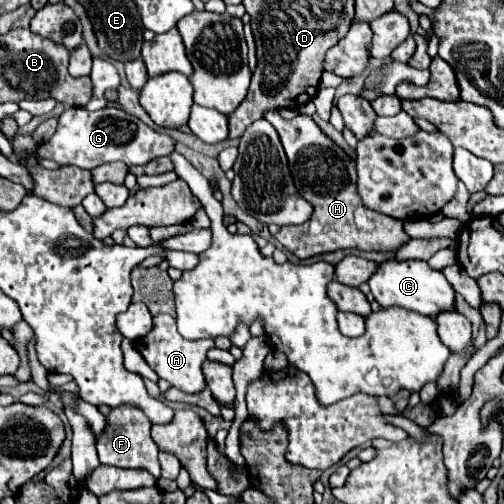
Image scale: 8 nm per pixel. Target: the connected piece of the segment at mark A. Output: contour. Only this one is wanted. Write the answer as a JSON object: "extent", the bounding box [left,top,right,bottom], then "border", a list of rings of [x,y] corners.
{"extent":[133,313,215,393],"border":[[[159,313],[153,317],[153,329],[139,339],[139,343],[135,341],[133,347],[139,347],[139,353],[143,355],[143,359],[147,361],[147,365],[165,381],[169,381],[173,387],[185,391],[185,393],[199,393],[205,389],[205,377],[201,371],[203,361],[207,359],[207,351],[211,347],[215,347],[213,339],[199,339],[199,341],[187,341],[179,335],[177,331],[177,323],[175,317],[167,315],[167,313]]]}

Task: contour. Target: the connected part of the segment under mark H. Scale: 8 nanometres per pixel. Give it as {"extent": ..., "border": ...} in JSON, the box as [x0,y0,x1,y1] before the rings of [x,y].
{"extent":[263,111,409,259],"border":[[[265,111],[263,117],[277,129],[289,159],[293,183],[305,201],[311,203],[313,215],[303,225],[287,225],[275,233],[275,239],[289,249],[297,259],[331,253],[337,249],[363,249],[363,251],[391,251],[409,241],[403,233],[403,223],[379,211],[371,211],[357,195],[357,169],[355,161],[337,147],[309,115],[283,119],[279,111]]]}

